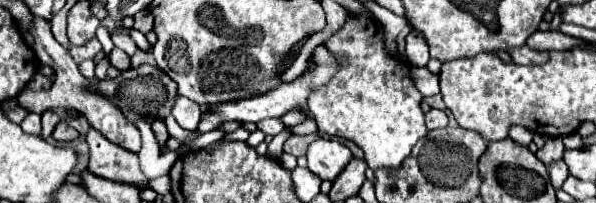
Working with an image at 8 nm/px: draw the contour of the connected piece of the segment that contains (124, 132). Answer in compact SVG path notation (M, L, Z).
M35 18L35 20L33 20L33 26L31 26L31 34L33 34L33 38L35 38L33 50L35 50L39 62L51 66L51 68L55 70L57 78L55 78L55 84L53 84L49 90L37 90L37 92L35 92L35 90L25 90L25 92L21 92L21 94L17 96L19 106L25 108L27 112L35 112L35 114L43 114L45 110L53 110L53 108L77 108L77 110L87 118L89 126L95 128L97 132L101 132L109 142L113 142L113 144L117 144L117 146L121 146L121 148L125 148L125 150L129 150L129 152L139 152L139 148L141 148L141 134L139 134L137 126L131 124L131 122L121 114L121 110L119 110L115 104L111 104L111 102L109 102L107 98L103 98L101 94L97 96L95 92L89 90L89 84L93 84L93 80L89 80L89 78L85 78L85 76L79 74L77 64L75 64L75 60L71 58L69 50L65 50L65 48L53 38L53 34L51 34L51 24L49 24L47 20L43 20L43 18Z

